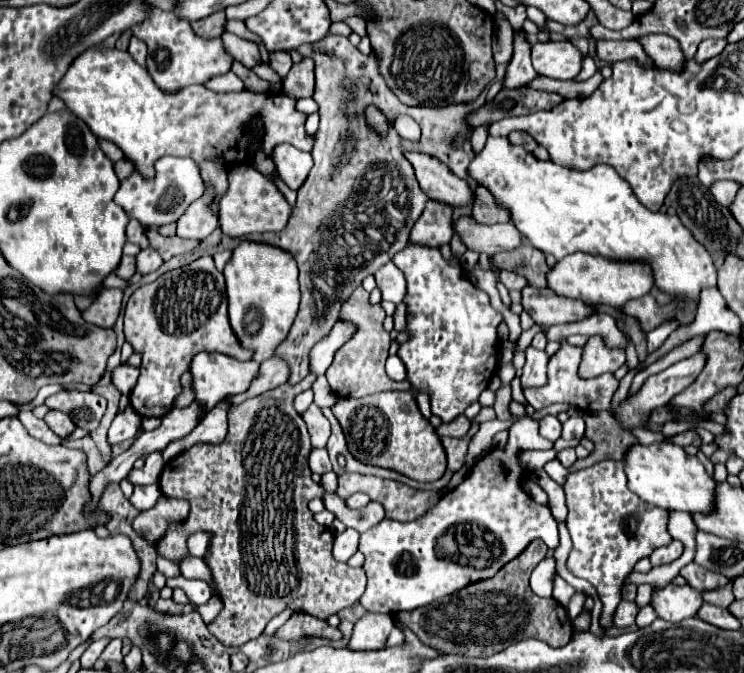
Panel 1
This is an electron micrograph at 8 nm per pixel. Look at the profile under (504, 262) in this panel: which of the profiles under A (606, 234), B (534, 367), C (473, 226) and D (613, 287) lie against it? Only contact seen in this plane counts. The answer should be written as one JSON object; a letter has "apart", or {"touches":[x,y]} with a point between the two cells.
{"A":{"touches":[536,248]},"B":"apart","C":{"touches":[506,250]},"D":{"touches":[545,278]}}

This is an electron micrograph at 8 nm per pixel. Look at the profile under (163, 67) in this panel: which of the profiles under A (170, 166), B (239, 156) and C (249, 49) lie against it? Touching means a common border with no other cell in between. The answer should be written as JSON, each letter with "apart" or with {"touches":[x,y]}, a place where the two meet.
{"A":"apart","B":{"touches":[164,90]},"C":{"touches":[225,49]}}

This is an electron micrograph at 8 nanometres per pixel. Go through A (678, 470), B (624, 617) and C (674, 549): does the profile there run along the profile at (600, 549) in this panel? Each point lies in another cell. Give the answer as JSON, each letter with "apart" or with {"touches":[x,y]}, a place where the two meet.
{"A":{"touches":[635,493]},"B":{"touches":[614,612]},"C":{"touches":[661,546]}}

